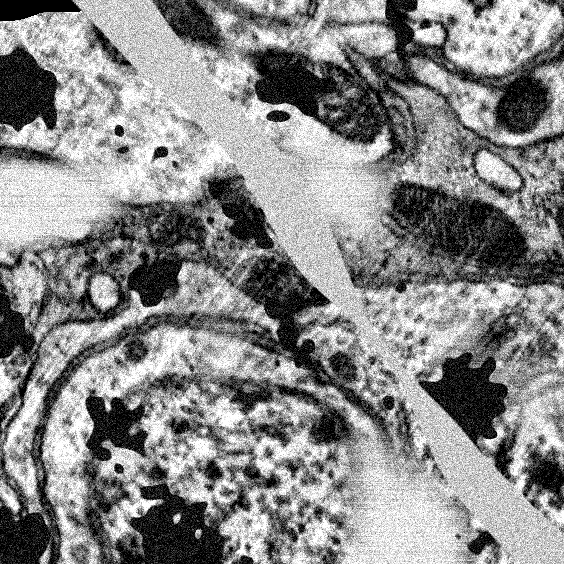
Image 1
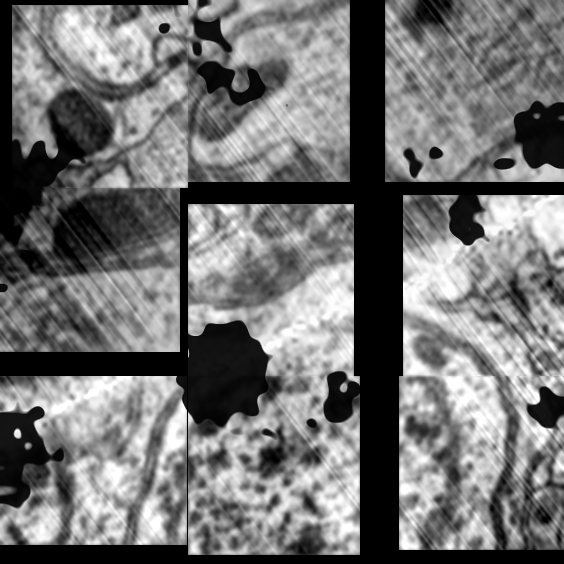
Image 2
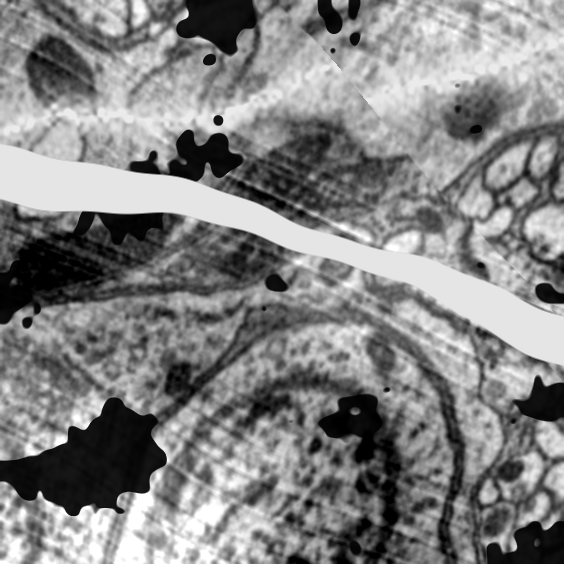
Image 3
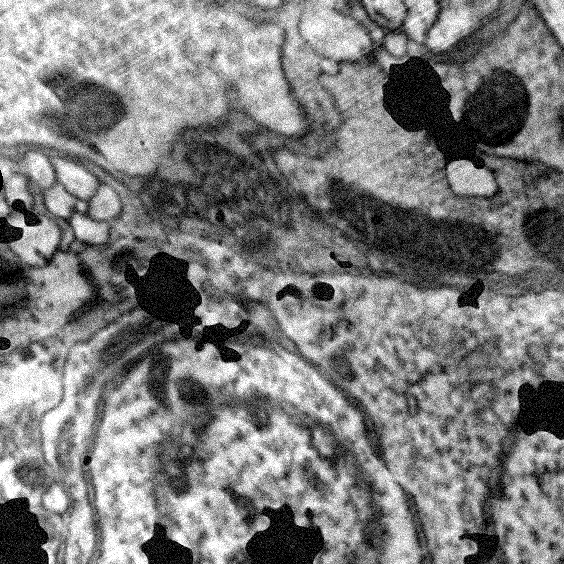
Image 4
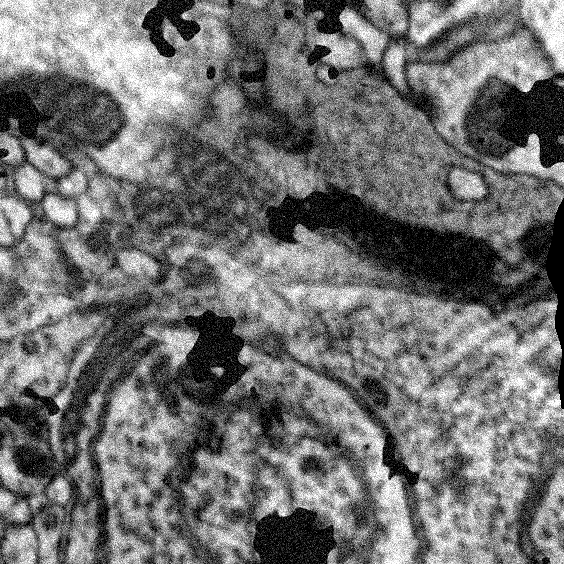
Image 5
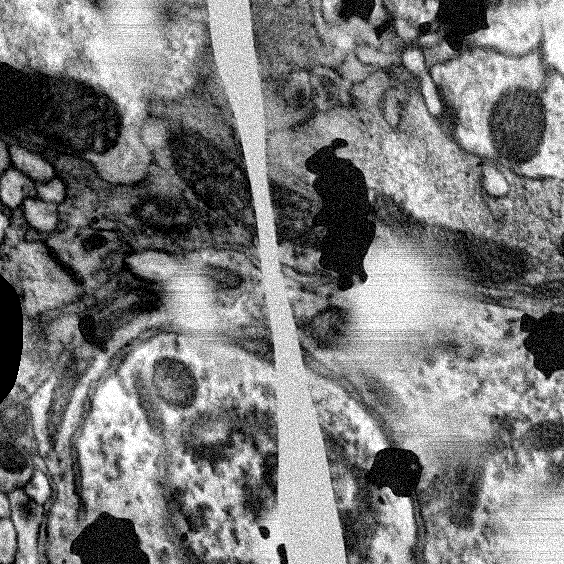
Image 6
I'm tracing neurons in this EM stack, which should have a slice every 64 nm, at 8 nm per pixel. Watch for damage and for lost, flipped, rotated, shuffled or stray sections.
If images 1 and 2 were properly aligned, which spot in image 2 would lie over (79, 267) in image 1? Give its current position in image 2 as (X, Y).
(489, 266)

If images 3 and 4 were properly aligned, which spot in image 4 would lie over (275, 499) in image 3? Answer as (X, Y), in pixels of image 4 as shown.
(261, 489)

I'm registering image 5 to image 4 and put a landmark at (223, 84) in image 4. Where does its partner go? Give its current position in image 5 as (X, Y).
(221, 93)

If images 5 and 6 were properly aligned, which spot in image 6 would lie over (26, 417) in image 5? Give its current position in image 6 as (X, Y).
(7, 414)

